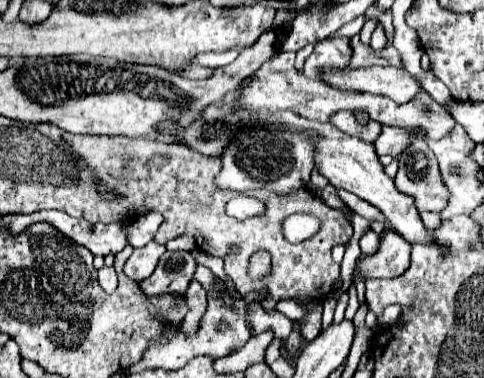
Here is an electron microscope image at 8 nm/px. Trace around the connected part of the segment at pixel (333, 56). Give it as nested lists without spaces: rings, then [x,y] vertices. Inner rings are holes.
[[[348,38],[322,40],[316,44],[314,52],[306,58],[302,74],[318,80],[318,70],[330,70],[330,66],[346,66],[350,60]]]

